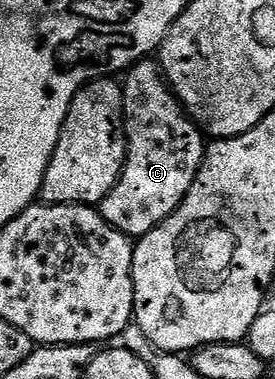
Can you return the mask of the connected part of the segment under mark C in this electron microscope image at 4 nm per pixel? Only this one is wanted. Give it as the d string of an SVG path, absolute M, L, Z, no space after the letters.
M159 61L135 62L123 75L122 85L124 87L124 137L128 143L128 154L124 157L124 171L120 173L120 178L111 192L98 203L98 209L100 215L115 230L121 230L133 240L139 240L158 224L162 224L180 207L186 192L190 192L190 184L194 184L196 173L204 159L206 141L204 142L205 135L201 127L193 121L172 87L168 85Z

